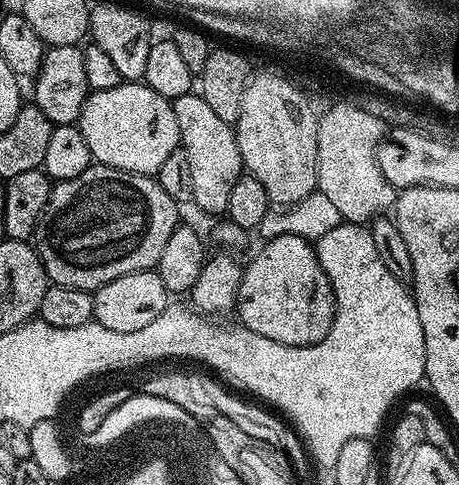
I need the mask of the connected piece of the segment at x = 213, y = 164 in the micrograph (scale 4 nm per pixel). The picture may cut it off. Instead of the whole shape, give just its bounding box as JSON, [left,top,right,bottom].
[172,90,244,217]

